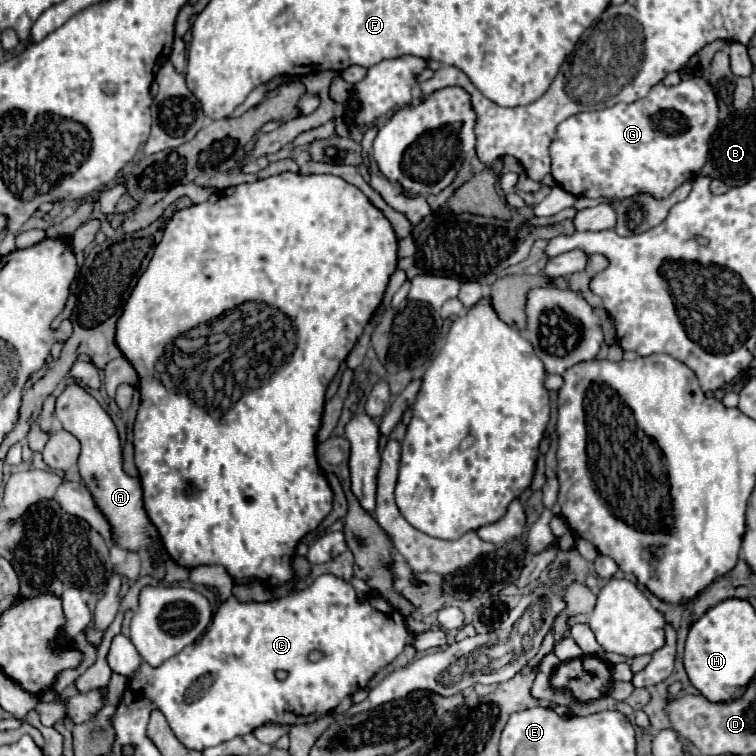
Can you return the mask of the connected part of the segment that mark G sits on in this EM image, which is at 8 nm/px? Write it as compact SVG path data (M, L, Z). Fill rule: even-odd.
M694 76L677 86L657 84L649 96L631 102L615 104L595 112L579 112L559 124L551 142L551 174L555 182L573 196L587 198L627 198L637 192L653 196L669 196L677 186L699 176L707 156L711 134L719 127L717 98L704 77Z

